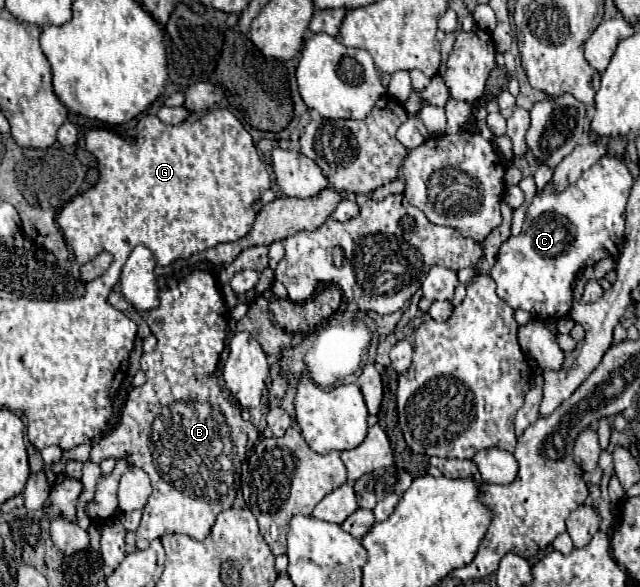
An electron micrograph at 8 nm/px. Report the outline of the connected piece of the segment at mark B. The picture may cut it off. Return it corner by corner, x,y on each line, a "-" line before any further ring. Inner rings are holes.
191,272
175,288
159,292
159,306
149,310
147,316
147,324
157,338
157,346
151,354
143,354
141,358
141,370
147,374
147,382
129,392
119,426
91,448
89,462
101,464
107,458
127,460
129,466
143,468
151,478
153,492
143,508
143,518
135,532
137,548
147,548
151,540
171,532
203,540
217,514
231,508
239,488
241,464
259,440
255,426
243,420
239,408
223,396
215,376
215,368
225,346
225,318
227,306
223,304
217,282
209,272

